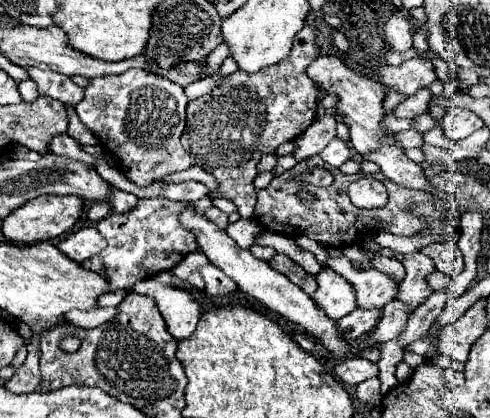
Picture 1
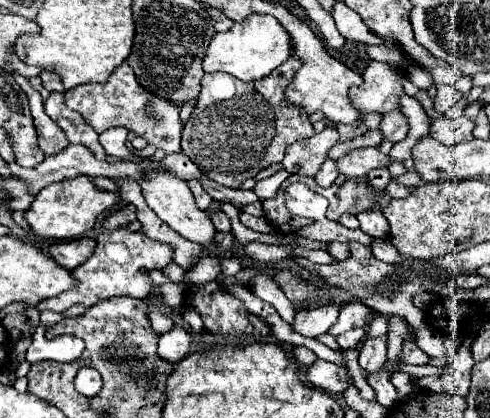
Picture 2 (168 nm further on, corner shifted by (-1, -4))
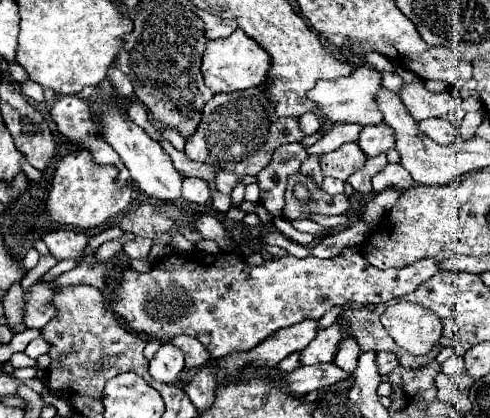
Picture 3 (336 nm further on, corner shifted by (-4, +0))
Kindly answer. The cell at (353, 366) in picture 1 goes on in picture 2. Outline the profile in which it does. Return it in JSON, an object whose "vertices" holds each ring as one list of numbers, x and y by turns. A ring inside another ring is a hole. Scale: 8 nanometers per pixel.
{"vertices":[[317,359,309,371,307,371,307,381,317,387,323,389,327,393,343,393,349,387,347,381,347,367,343,365,335,365,323,359]]}

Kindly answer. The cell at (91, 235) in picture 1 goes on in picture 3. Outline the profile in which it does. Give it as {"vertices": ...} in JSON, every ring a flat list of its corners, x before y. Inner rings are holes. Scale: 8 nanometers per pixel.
{"vertices":[[56,229,44,235,44,243,48,245,50,253,62,261,62,259,78,259,88,243,88,237,76,231]]}

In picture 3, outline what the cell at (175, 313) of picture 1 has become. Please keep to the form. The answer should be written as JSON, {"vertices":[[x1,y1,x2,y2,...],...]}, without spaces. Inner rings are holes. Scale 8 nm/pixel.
{"vertices":[[162,343,156,357,150,361,150,375,158,383,174,383,184,369,184,353,172,343]]}

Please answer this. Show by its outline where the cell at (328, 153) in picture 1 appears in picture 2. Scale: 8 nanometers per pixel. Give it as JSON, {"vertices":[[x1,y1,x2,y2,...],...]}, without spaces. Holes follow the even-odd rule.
{"vertices":[[325,159,325,163,321,165,321,171,315,175,317,185,321,185,321,187,329,187,329,185,337,179,339,171,337,171,337,165,335,165,335,163,337,163,335,159]]}

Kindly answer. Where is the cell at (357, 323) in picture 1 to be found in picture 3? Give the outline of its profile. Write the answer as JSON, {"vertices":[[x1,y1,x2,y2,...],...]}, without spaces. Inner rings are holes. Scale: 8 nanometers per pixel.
{"vertices":[[344,337,338,343,338,351,334,355,334,363,344,369,346,373,352,373,356,369,356,361,360,355,360,347,356,345,356,341,352,341,352,337]]}

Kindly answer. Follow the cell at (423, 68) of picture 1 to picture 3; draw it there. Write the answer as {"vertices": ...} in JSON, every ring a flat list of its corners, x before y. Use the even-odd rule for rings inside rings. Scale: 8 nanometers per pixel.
{"vertices":[[360,67,348,77,340,77,334,81,318,81,312,91,308,91,308,99,316,103,316,111,332,121,332,123,358,123,358,125,378,125,382,123,380,111,376,111,376,89,380,89,382,73,372,67]]}

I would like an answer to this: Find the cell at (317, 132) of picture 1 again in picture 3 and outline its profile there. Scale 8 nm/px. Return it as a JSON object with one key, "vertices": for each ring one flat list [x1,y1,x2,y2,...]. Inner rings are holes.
{"vertices":[[300,143,280,145,280,149,276,149,276,153,272,155,270,163,256,175,260,187,260,203,274,217,282,217,288,175,296,173,306,157,306,147,302,147]]}

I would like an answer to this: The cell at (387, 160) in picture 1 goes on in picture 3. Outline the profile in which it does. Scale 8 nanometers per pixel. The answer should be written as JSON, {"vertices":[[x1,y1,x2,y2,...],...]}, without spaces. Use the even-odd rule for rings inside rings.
{"vertices":[[344,143,336,151,330,151,320,157,322,173,340,181,346,181,360,165,364,165,366,157,360,153,360,147,356,143]]}

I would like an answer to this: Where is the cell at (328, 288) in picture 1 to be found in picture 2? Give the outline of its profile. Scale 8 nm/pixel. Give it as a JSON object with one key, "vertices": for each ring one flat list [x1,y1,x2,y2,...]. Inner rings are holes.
{"vertices":[[329,303,315,309,301,309,295,315,293,329,305,337,317,337,321,333,327,333,331,325,335,325,341,309,343,303]]}

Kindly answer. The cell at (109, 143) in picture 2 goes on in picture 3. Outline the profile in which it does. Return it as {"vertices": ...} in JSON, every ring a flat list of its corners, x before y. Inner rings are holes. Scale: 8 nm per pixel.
{"vertices":[[158,129,158,132,168,140,177,150,184,152,186,140,176,129]]}

